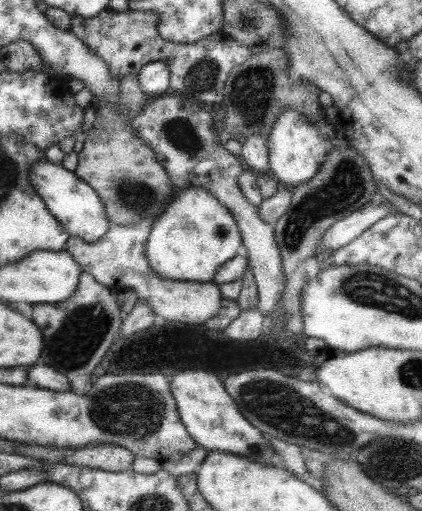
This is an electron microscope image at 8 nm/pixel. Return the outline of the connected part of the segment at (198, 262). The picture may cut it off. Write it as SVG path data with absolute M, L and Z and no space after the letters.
M188 187L175 191L166 209L154 219L145 254L154 274L167 280L206 283L212 281L219 267L231 260L242 249L241 233L229 209L202 187Z

